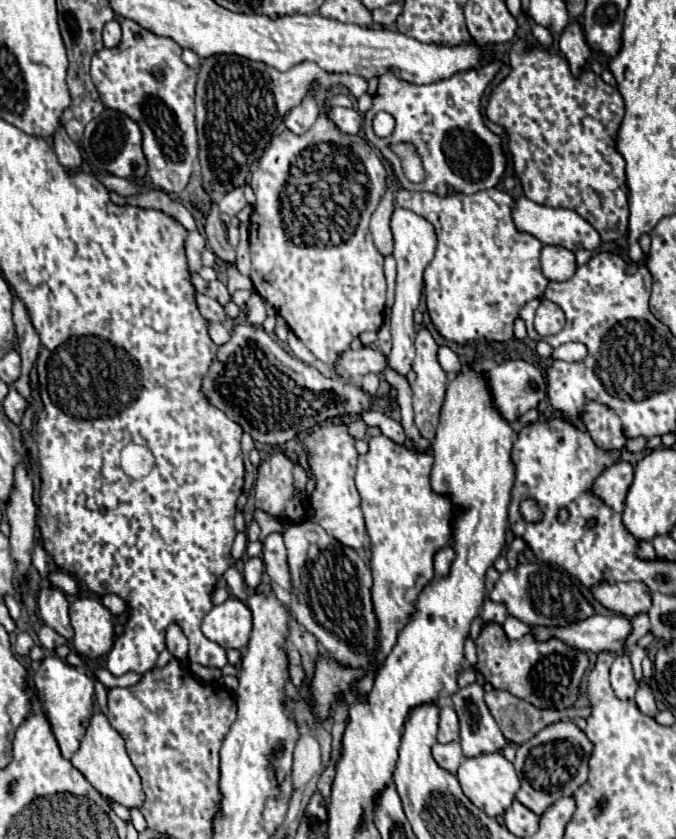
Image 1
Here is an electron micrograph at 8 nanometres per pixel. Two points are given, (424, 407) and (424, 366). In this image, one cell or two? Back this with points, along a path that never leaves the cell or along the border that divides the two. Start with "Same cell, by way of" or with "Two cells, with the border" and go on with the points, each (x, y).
Same cell, by way of (426, 387)

